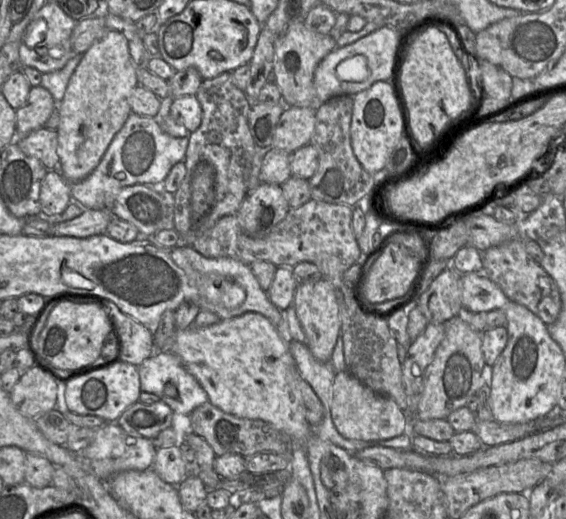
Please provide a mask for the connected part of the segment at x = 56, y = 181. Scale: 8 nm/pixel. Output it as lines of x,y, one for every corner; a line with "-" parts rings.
59,169
48,170
40,189
41,212
47,216
62,214
72,201
69,182

